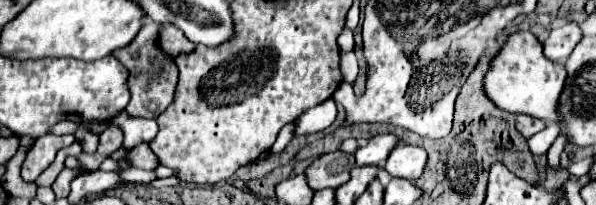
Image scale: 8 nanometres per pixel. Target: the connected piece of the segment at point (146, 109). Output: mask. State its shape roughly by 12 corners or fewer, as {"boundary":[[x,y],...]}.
{"boundary":[[146,18],[114,52],[134,88],[128,116],[158,118],[174,100],[178,68]]}

